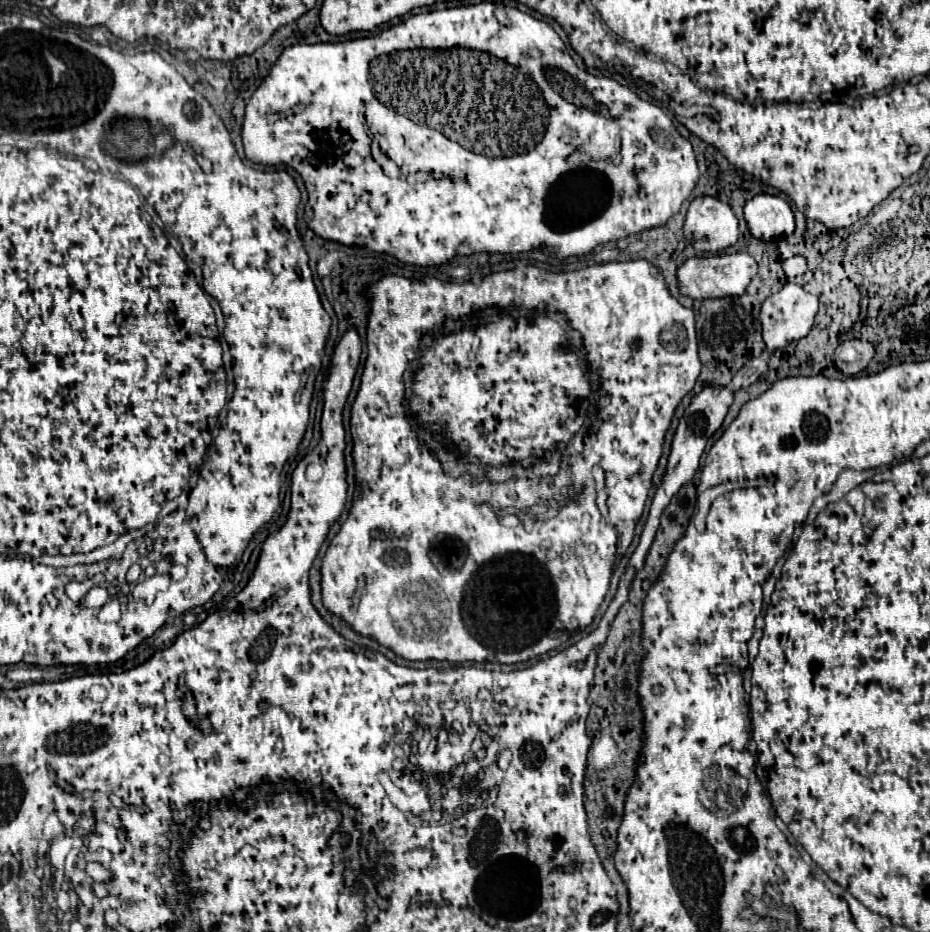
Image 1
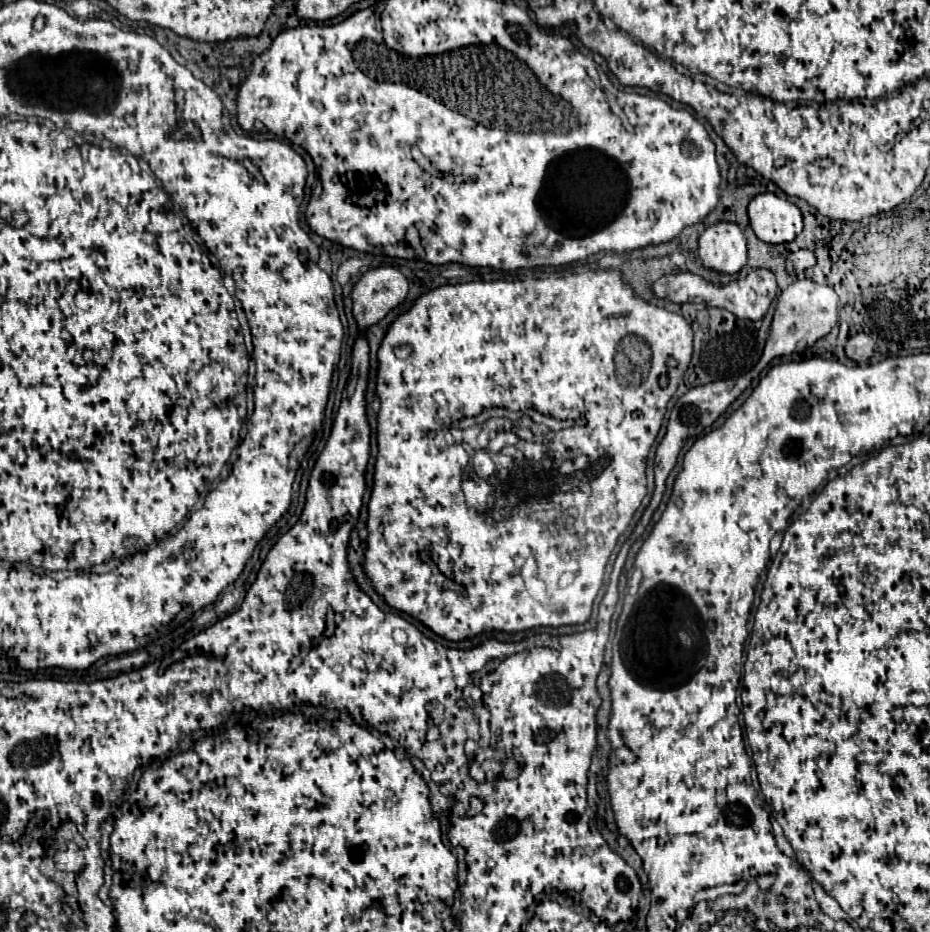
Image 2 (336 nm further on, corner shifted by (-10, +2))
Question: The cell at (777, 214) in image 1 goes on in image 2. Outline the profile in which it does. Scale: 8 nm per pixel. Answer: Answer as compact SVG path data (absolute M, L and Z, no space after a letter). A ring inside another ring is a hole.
M758 194L752 198L748 216L754 234L768 244L792 242L802 232L800 210L776 194Z

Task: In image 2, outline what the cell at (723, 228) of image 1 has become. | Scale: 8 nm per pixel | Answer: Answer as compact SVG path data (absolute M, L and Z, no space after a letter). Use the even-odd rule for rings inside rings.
M718 222L702 232L698 256L710 270L736 274L746 266L746 238L738 224Z

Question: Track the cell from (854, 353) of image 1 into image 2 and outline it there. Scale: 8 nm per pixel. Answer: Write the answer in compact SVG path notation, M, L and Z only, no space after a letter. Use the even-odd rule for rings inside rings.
M856 334L846 342L846 356L858 364L868 362L874 350L877 350L877 342L868 334Z

